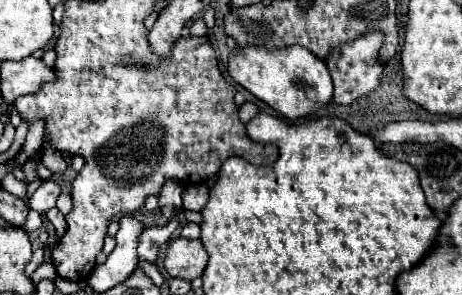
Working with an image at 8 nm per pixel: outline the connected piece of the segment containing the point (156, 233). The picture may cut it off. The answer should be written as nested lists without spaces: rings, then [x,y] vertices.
[[[172,217],[170,223],[166,227],[150,227],[140,235],[140,243],[138,243],[138,257],[140,261],[146,263],[156,263],[160,247],[170,239],[172,231],[180,225],[180,217]]]

